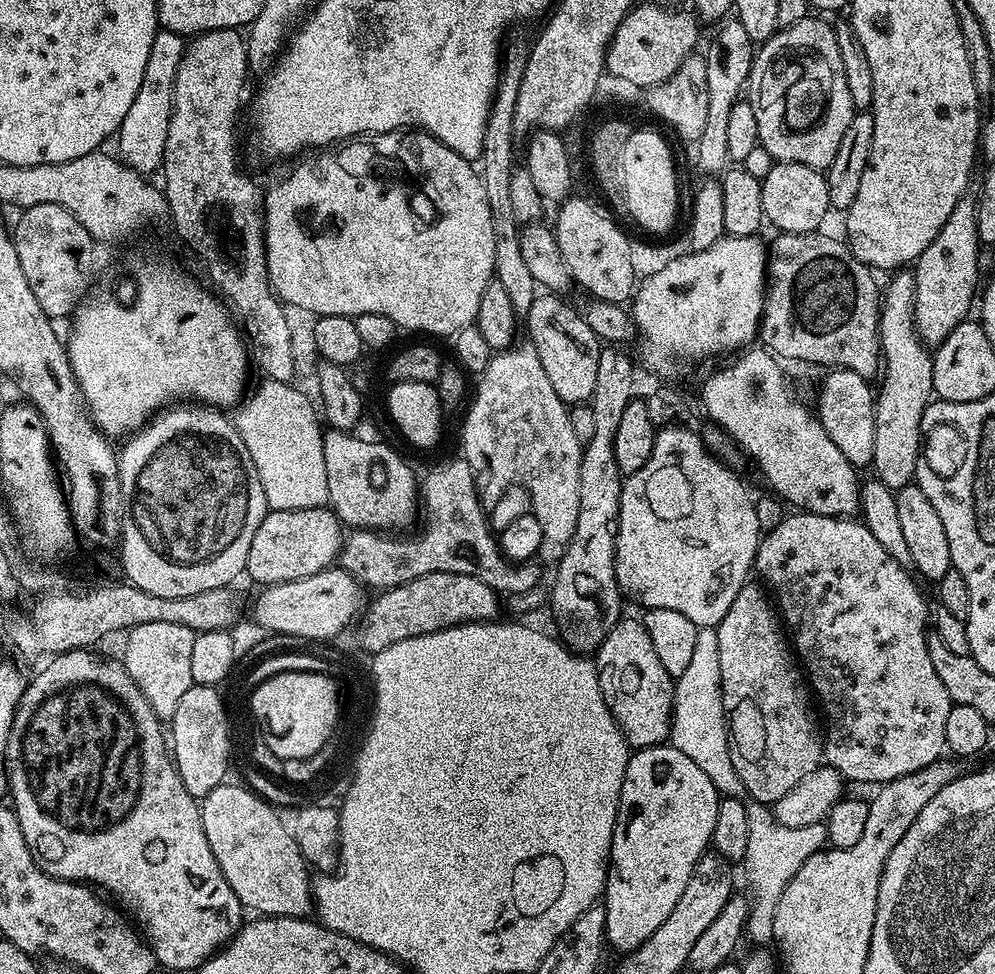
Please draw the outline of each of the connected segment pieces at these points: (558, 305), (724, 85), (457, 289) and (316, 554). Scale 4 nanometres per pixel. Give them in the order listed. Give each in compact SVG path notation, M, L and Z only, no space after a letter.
M537 294L526 317L530 343L538 350L538 358L542 358L542 370L546 370L546 378L550 378L550 386L554 386L554 394L562 398L569 406L591 401L594 394L594 382L598 379L598 358L602 341L599 336L586 326L579 311L572 308L556 294Z
M728 18L719 25L716 37L712 40L708 52L704 56L706 62L706 94L708 109L706 110L706 130L702 130L699 140L695 141L696 164L704 174L720 174L729 167L730 161L726 150L726 129L732 121L732 108L741 99L748 83L748 75L752 69L754 42L746 34L742 22Z
M397 130L388 133L379 133L373 140L373 144L367 144L367 139L356 138L347 145L348 152L340 152L335 156L332 150L312 150L307 154L301 155L295 161L296 164L289 170L288 176L281 178L277 184L272 184L262 196L262 215L264 217L264 249L266 250L266 262L268 263L268 283L272 285L272 291L280 297L285 305L293 304L296 308L301 308L304 312L313 312L313 317L322 316L350 316L357 317L362 314L382 314L386 318L390 318L390 322L396 324L397 329L404 330L409 328L412 332L429 332L432 336L448 336L455 337L457 332L461 332L464 328L473 327L476 323L476 315L478 314L478 302L482 302L482 293L485 292L486 286L494 279L494 232L493 219L490 218L490 202L486 195L484 180L481 179L479 171L475 165L459 155L456 151L450 150L444 143L434 136L419 130Z
M328 506L278 510L277 512L269 510L262 518L262 526L258 526L257 532L254 533L254 542L250 542L246 576L252 580L257 580L257 585L260 586L294 582L298 578L310 578L310 574L318 574L337 563L341 543L342 525L336 517L336 513Z

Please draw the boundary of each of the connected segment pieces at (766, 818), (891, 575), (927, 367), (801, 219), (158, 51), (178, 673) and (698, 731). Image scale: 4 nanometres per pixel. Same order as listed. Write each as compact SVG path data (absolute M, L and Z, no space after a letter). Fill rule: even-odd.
M753 800L747 803L747 818L749 821L749 845L746 848L742 867L744 867L744 874L750 888L748 892L751 896L752 912L748 919L746 934L750 940L752 938L755 941L755 945L764 946L772 940L774 910L777 908L782 890L789 884L790 878L798 872L803 862L806 862L806 858L821 851L827 845L828 826L823 821L808 827L782 826L777 822L775 813L769 805L760 804Z
M796 510L791 514L793 516L788 516L784 521L781 522L781 524L774 525L773 528L769 530L769 532L767 529L766 535L763 537L763 539L761 539L760 548L758 549L758 551L756 551L756 562L754 568L757 573L760 571L761 578L759 577L759 579L763 581L763 583L770 589L771 595L774 597L775 603L778 605L778 612L782 617L783 623L785 625L793 624L793 626L796 627L796 640L794 636L795 655L802 661L802 668L806 673L807 683L810 685L815 699L819 701L819 703L820 700L822 703L824 703L824 712L826 715L828 715L829 724L829 728L827 724L826 735L823 737L823 759L826 761L827 767L838 770L841 776L844 777L845 781L852 782L852 780L857 780L857 782L860 784L872 784L871 786L879 786L881 784L889 784L890 781L902 778L906 774L914 774L918 770L922 770L926 766L930 766L931 764L936 763L936 761L941 759L941 757L943 757L946 752L946 749L944 747L944 739L946 738L946 718L948 715L950 715L950 710L952 709L953 702L950 698L950 694L946 690L946 686L942 686L942 678L938 678L938 670L934 670L934 662L930 662L930 650L928 649L928 632L926 631L930 624L930 607L928 608L927 602L924 601L924 596L922 593L920 593L919 586L916 585L914 581L912 581L913 573L909 571L909 569L905 567L905 565L899 564L897 561L895 561L894 558L892 558L890 554L888 554L886 550L882 548L882 545L878 542L877 538L874 538L874 535L872 535L866 524L861 522L859 519L849 518L847 516L823 516L822 514L814 514L813 512L806 512L803 510Z
M900 270L889 282L880 306L880 351L882 379L876 392L876 425L874 426L874 458L870 468L875 479L888 488L899 490L916 479L920 457L920 423L933 399L932 356L916 332L914 318L913 273Z
M776 162L760 185L764 219L780 232L817 231L830 213L828 178L819 168L802 166L798 162Z
M164 29L157 31L142 76L142 84L116 135L119 157L131 169L144 176L150 175L155 169L157 171L163 165L166 138L169 134L169 114L172 112L173 82L185 47L185 39L176 32Z
M170 622L140 623L129 629L122 663L162 722L171 721L183 694L192 688L191 651L195 633Z
M702 628L694 641L694 654L686 665L686 671L675 677L672 690L672 734L673 748L682 750L724 798L744 798L748 796L738 770L730 758L732 742L728 734L728 715L724 713L722 702L722 670L718 659L718 634L715 628Z

